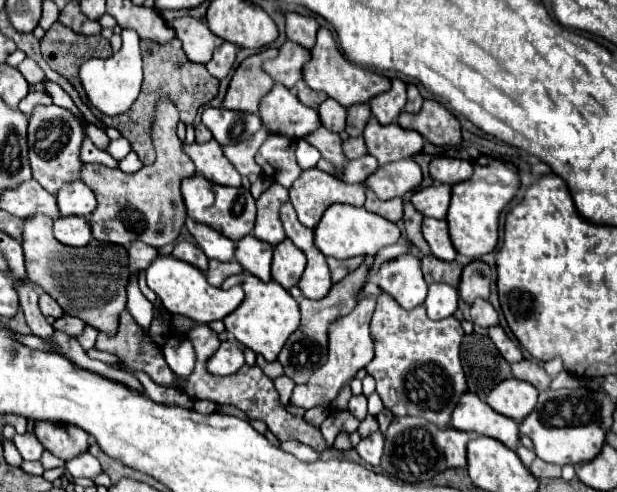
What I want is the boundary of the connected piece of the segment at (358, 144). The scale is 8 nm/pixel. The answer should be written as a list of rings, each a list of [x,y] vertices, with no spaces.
[[[350,137],[344,141],[344,153],[350,159],[358,159],[362,155],[366,155],[366,145],[364,145],[364,137]]]

